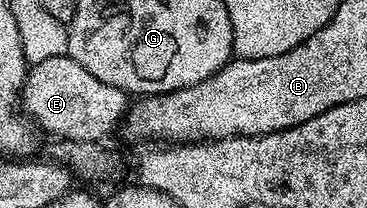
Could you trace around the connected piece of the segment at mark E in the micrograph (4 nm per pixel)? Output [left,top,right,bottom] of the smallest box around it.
[20,54,130,143]

